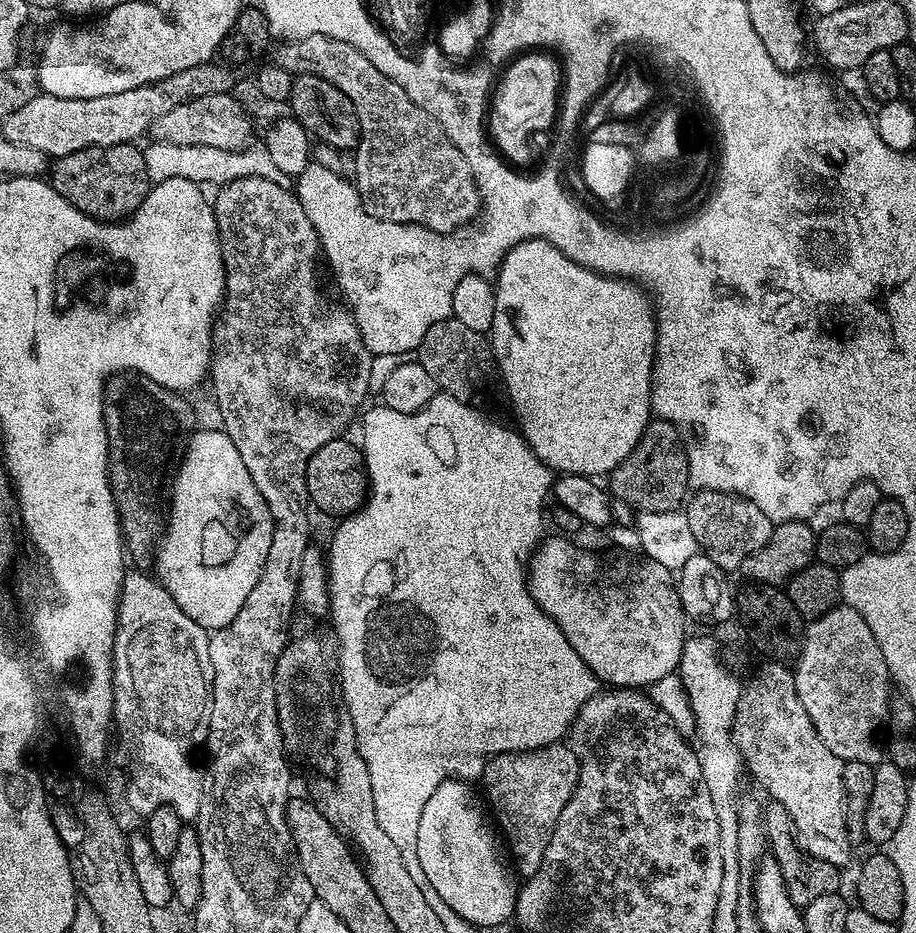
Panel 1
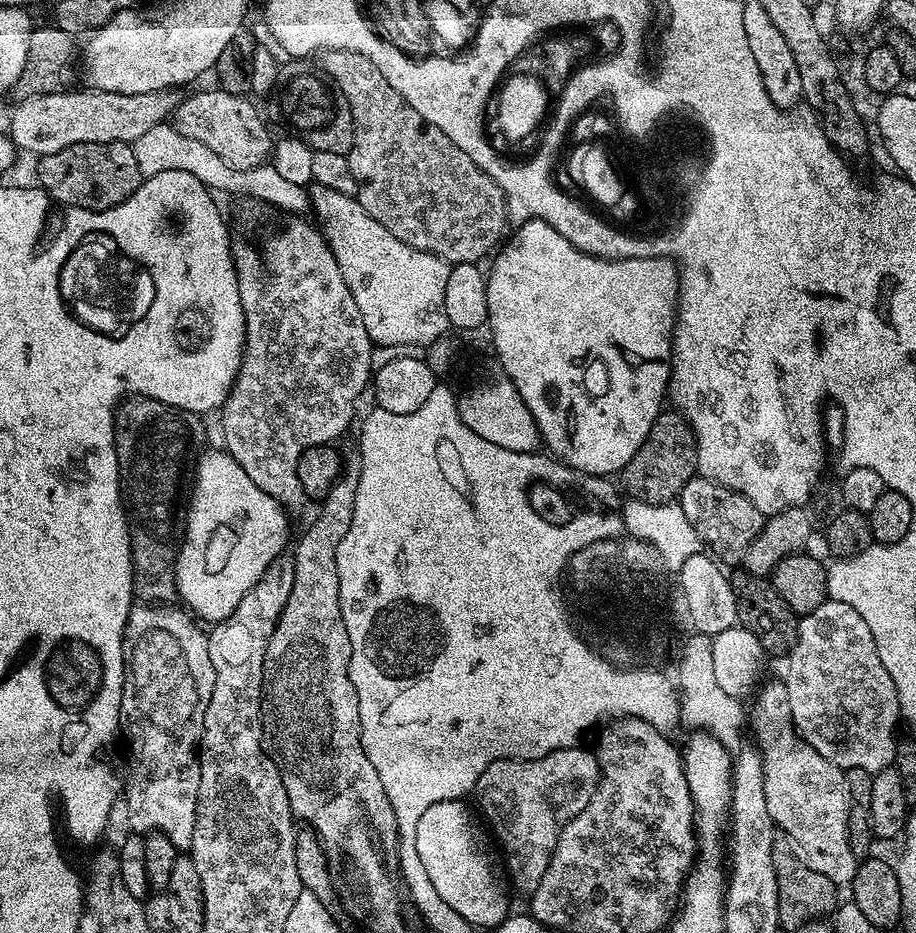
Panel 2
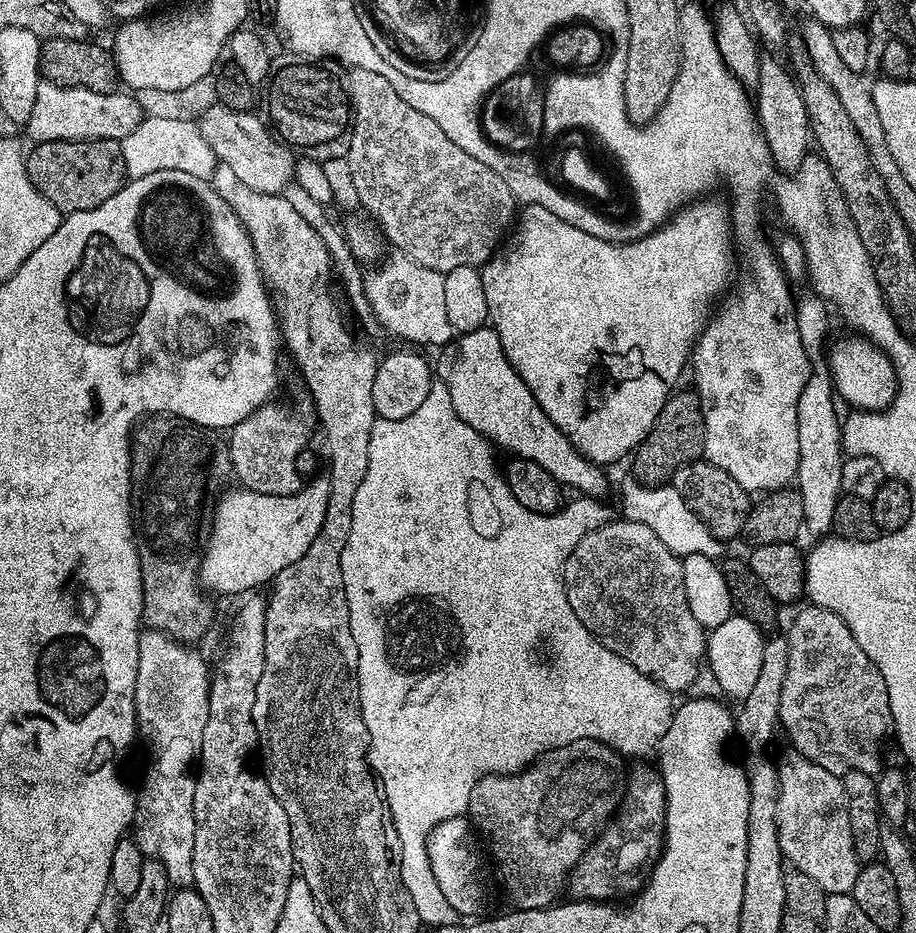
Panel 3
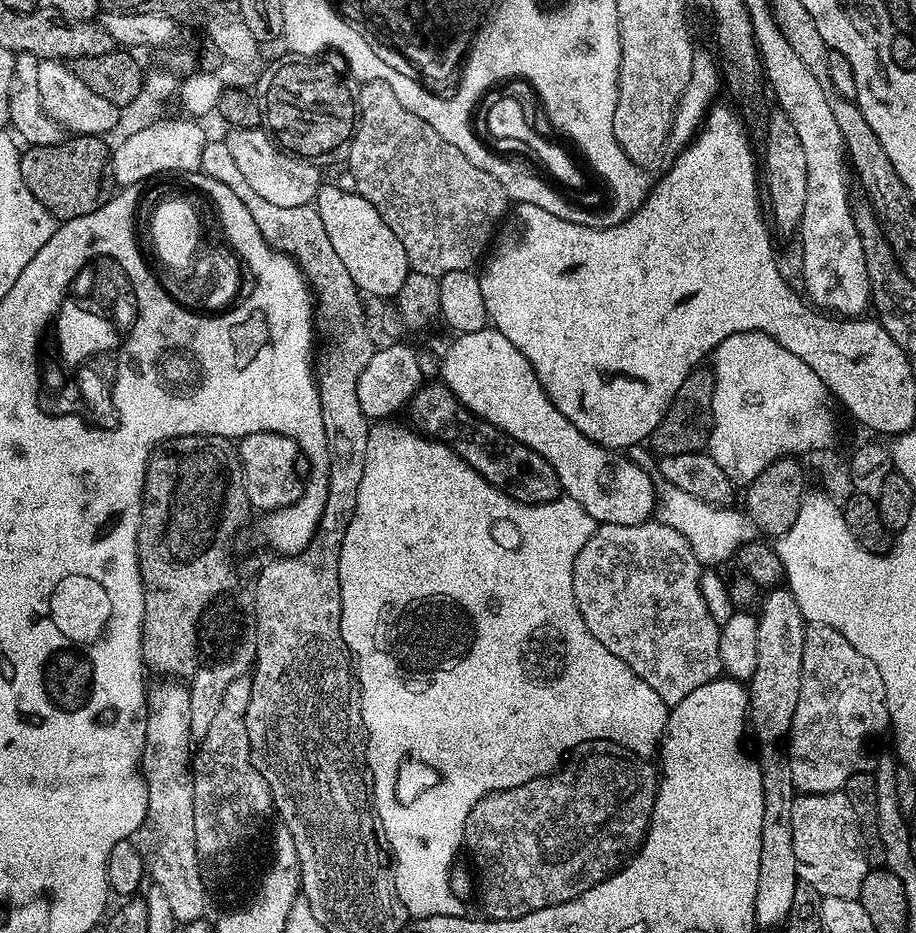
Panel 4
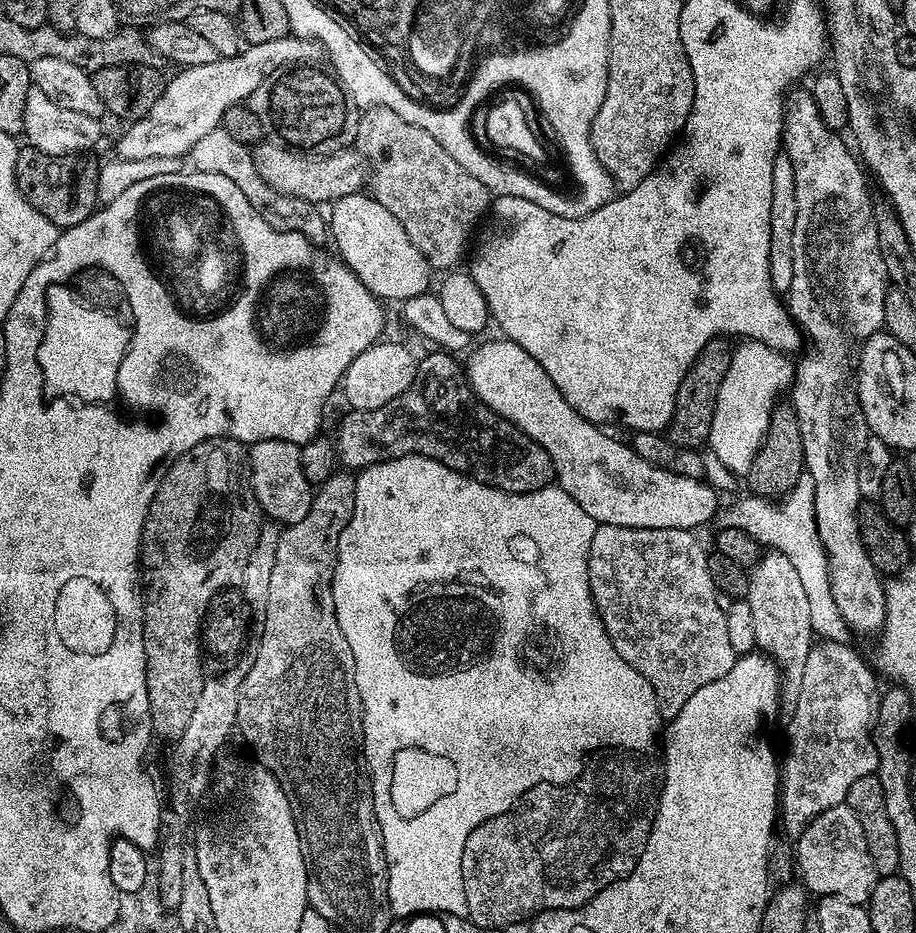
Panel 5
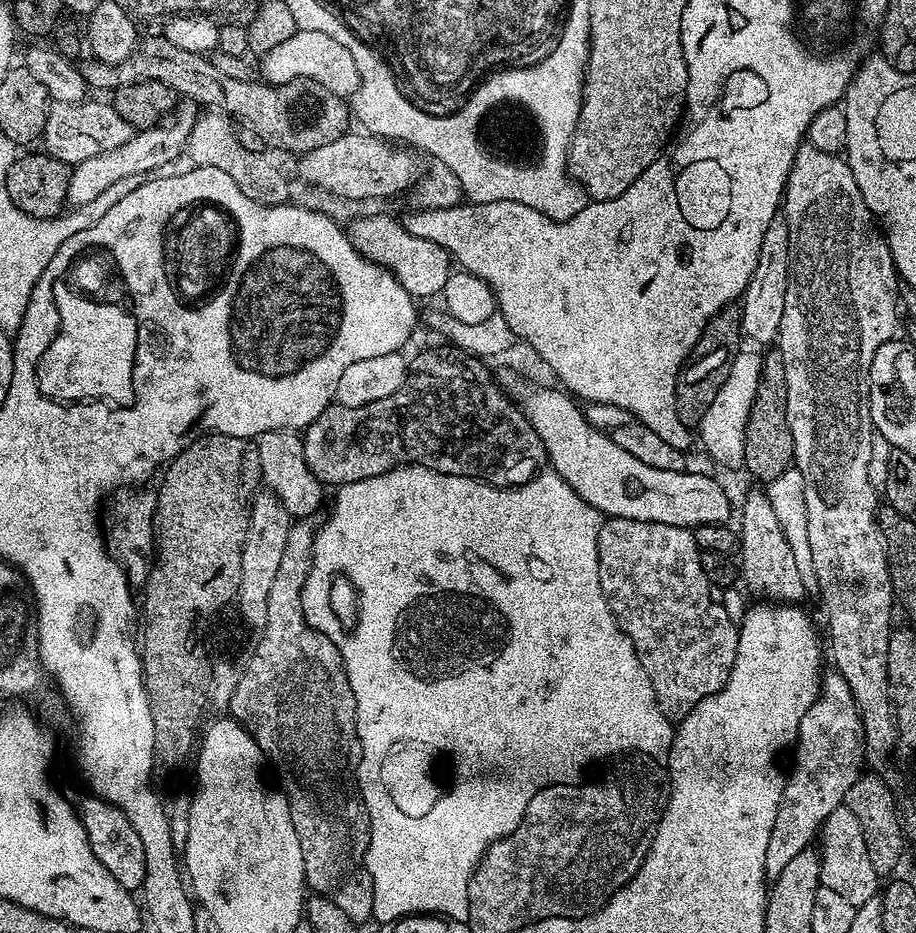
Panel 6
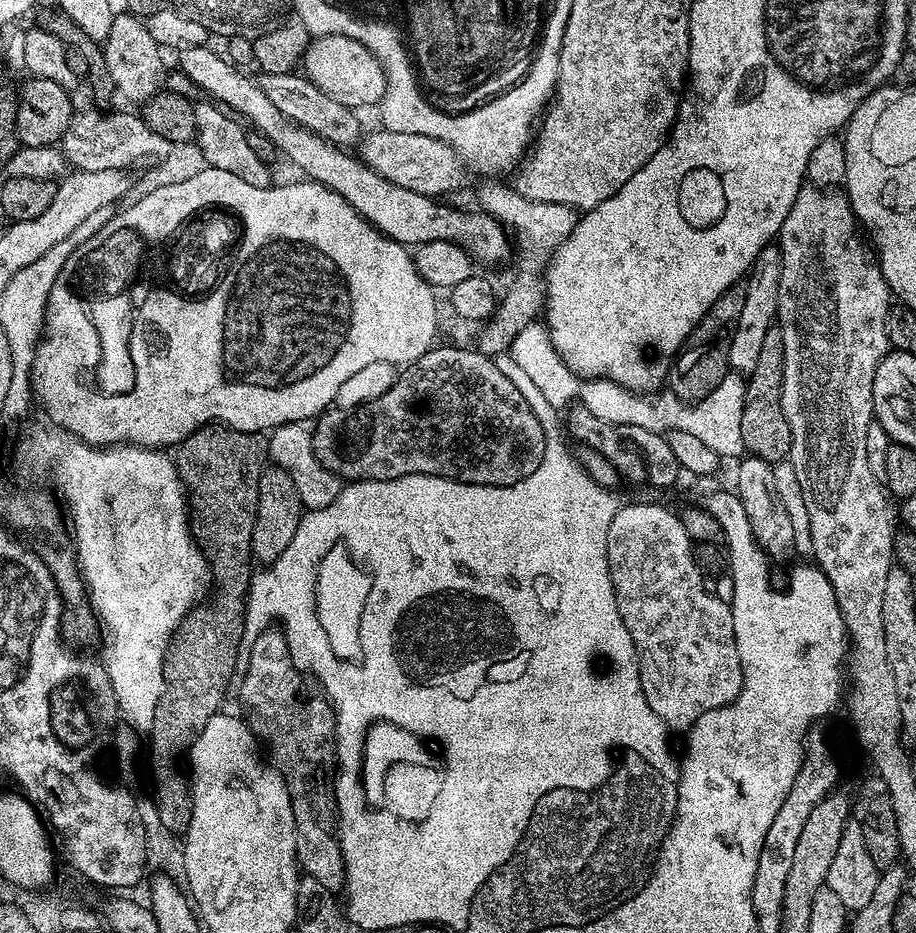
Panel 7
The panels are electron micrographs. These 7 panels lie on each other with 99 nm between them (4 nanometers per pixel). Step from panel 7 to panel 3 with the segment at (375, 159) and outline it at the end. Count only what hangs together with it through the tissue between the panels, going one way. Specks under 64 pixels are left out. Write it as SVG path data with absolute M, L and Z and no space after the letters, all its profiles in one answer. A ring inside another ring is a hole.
M219 102L213 104L213 108L206 109L201 116L199 113L198 127L210 150L214 150L217 161L230 166L241 182L246 182L253 190L262 190L262 194L283 193L294 180L293 153L273 135L263 119L260 121L256 117L255 111L239 112Z

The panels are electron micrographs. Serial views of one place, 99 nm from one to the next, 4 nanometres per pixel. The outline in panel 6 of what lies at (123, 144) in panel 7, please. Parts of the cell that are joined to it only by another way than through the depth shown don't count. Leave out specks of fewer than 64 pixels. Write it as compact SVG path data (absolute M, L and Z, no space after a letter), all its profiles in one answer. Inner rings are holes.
M84 100L79 104L53 101L49 105L46 126L41 136L47 155L58 158L66 165L75 166L107 150L117 149L134 135L130 124L111 103L90 101Z

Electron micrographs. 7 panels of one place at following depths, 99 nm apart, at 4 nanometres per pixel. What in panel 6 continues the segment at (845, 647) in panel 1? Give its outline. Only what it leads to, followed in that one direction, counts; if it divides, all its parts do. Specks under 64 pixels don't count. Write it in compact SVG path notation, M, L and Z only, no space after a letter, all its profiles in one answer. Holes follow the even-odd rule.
M835 670L825 671L820 681L820 694L810 708L802 714L798 730L794 733L794 749L796 748L796 765L792 772L787 773L784 782L784 793L778 806L778 818L774 818L774 826L768 829L770 843L766 845L766 866L763 875L769 881L779 878L783 868L791 862L797 854L802 854L817 839L820 827L834 814L836 808L841 807L846 798L846 790L858 782L858 778L865 771L866 757L864 754L864 731L860 715L854 702L854 694L850 694L850 686L846 686L846 678Z

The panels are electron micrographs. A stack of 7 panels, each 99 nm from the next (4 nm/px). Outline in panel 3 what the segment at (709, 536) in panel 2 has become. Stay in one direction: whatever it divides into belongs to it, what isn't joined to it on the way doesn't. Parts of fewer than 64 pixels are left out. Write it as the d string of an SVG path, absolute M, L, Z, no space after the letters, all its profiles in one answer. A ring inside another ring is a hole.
M701 458L678 469L670 483L674 490L678 490L678 494L682 494L686 506L698 514L700 521L715 534L717 540L727 542L743 533L754 500L745 488L730 478L730 474L726 474L726 470L714 466L707 458Z

